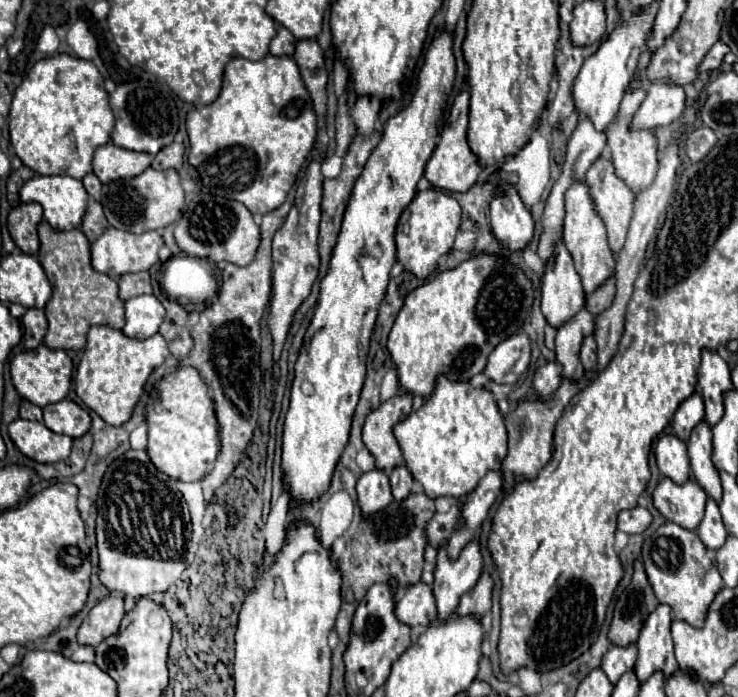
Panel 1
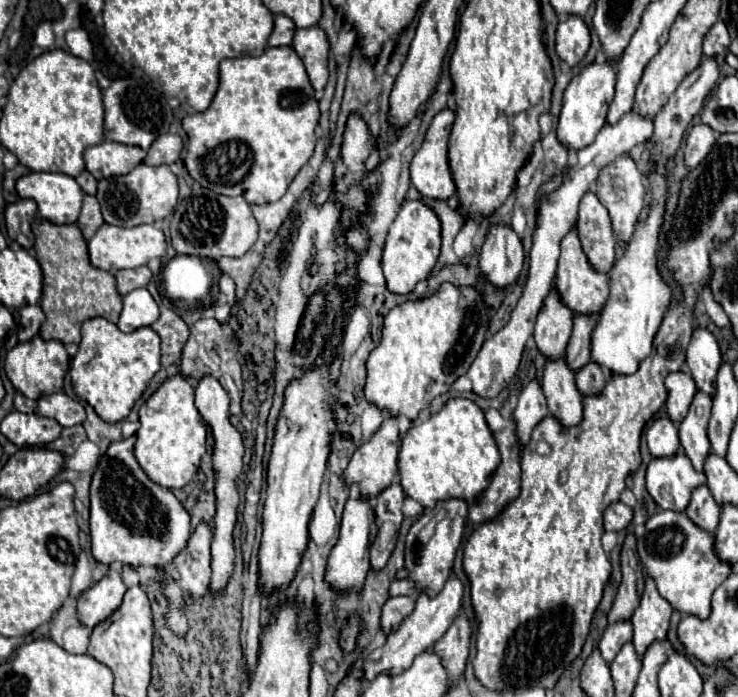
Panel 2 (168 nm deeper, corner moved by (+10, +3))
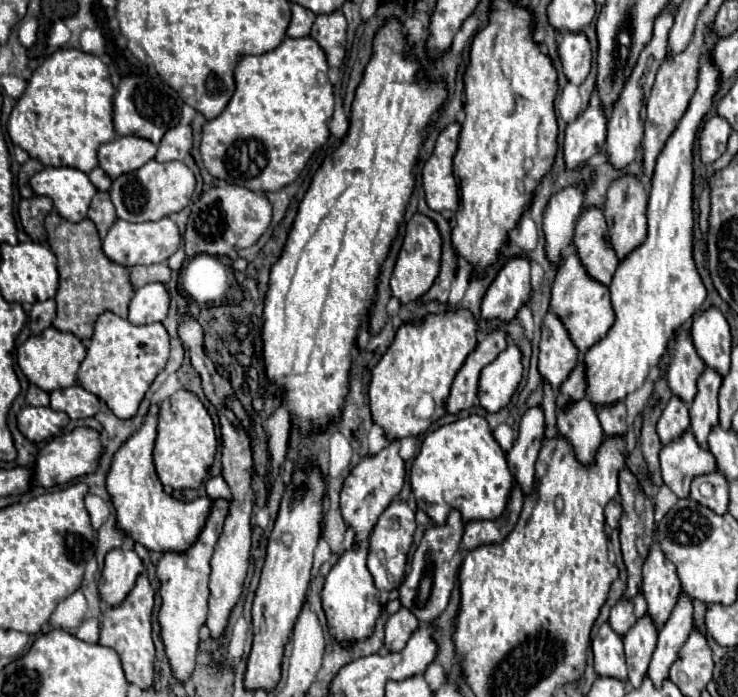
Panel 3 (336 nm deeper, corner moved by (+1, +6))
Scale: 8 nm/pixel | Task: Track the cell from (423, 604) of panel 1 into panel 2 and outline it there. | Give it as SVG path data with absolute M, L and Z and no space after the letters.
M391 597L387 599L387 603L383 605L383 613L381 613L381 629L385 635L393 633L399 629L401 621L413 613L415 601L411 597Z

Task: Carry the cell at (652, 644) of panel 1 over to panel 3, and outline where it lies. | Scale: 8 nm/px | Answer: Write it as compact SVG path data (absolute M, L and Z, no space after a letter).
M656 542L652 544L650 554L644 562L642 592L648 602L648 616L652 618L656 628L662 628L670 618L682 588L674 564L662 554Z

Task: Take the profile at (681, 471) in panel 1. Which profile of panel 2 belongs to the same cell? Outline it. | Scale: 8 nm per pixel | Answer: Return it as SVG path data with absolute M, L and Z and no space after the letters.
M659 417L647 429L647 445L653 457L669 457L679 451L679 435L677 425L669 417Z

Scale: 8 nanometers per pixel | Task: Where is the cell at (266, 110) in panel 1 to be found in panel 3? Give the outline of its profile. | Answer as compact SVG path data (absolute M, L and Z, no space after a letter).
M284 38L284 42L260 56L244 56L234 70L236 90L224 112L202 126L200 156L204 168L228 184L252 192L280 192L292 184L316 148L324 146L330 132L326 122L334 112L334 92L328 80L328 66L322 48L310 38Z

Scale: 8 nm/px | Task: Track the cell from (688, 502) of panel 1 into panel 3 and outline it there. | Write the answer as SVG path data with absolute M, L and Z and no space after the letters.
M686 430L678 440L662 448L660 470L664 484L678 498L686 498L690 494L690 482L700 474L716 472L716 462L708 450L698 446L694 434Z

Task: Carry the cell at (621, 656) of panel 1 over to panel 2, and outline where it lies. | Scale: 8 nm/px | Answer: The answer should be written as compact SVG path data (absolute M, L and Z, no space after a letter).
M615 621L615 623L609 623L607 629L603 631L603 637L599 641L599 649L601 649L601 655L607 663L613 661L613 657L621 651L621 647L631 641L633 637L633 627L631 627L631 621Z

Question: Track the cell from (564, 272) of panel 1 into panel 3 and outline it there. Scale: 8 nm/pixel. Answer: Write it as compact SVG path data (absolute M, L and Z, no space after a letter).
M548 310L542 322L542 340L540 340L540 360L538 370L546 382L552 384L554 390L568 378L570 370L574 368L574 342L562 320Z

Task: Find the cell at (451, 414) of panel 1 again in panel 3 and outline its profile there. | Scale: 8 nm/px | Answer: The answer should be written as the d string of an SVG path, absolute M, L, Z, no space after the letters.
M470 414L426 434L410 468L410 484L418 508L436 524L446 522L446 514L452 508L462 510L462 518L468 522L470 518L494 518L494 514L506 506L506 494L510 494L514 474L486 418Z

